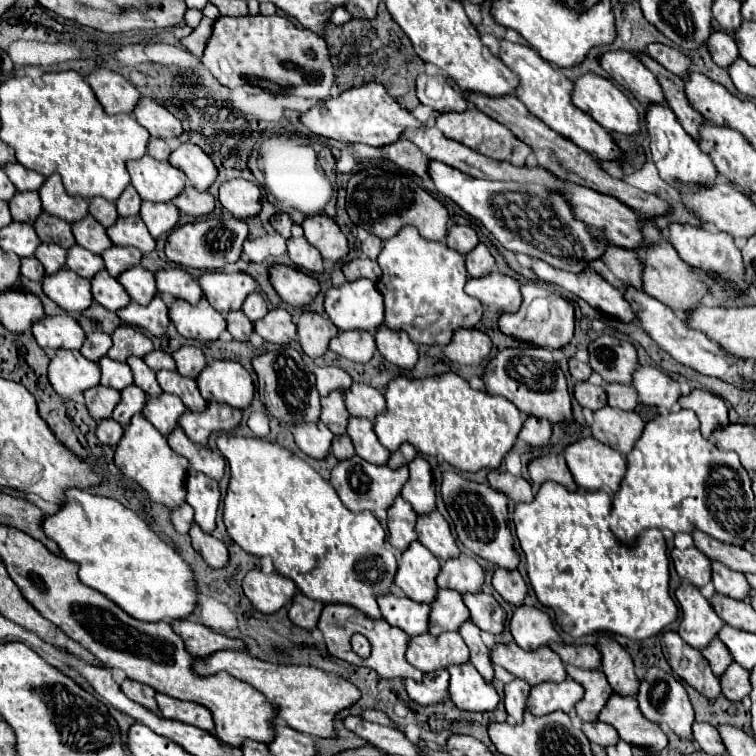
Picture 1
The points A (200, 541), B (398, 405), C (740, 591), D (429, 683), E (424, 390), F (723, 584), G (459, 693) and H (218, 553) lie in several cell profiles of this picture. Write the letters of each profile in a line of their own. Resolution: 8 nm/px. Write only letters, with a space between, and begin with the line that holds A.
A H
B E
C F
D
G

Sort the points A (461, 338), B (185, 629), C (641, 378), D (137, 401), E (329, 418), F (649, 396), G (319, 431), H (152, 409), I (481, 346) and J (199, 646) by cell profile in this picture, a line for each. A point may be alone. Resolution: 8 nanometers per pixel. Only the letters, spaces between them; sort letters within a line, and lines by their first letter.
A I
B J
C F
D
E
G
H

